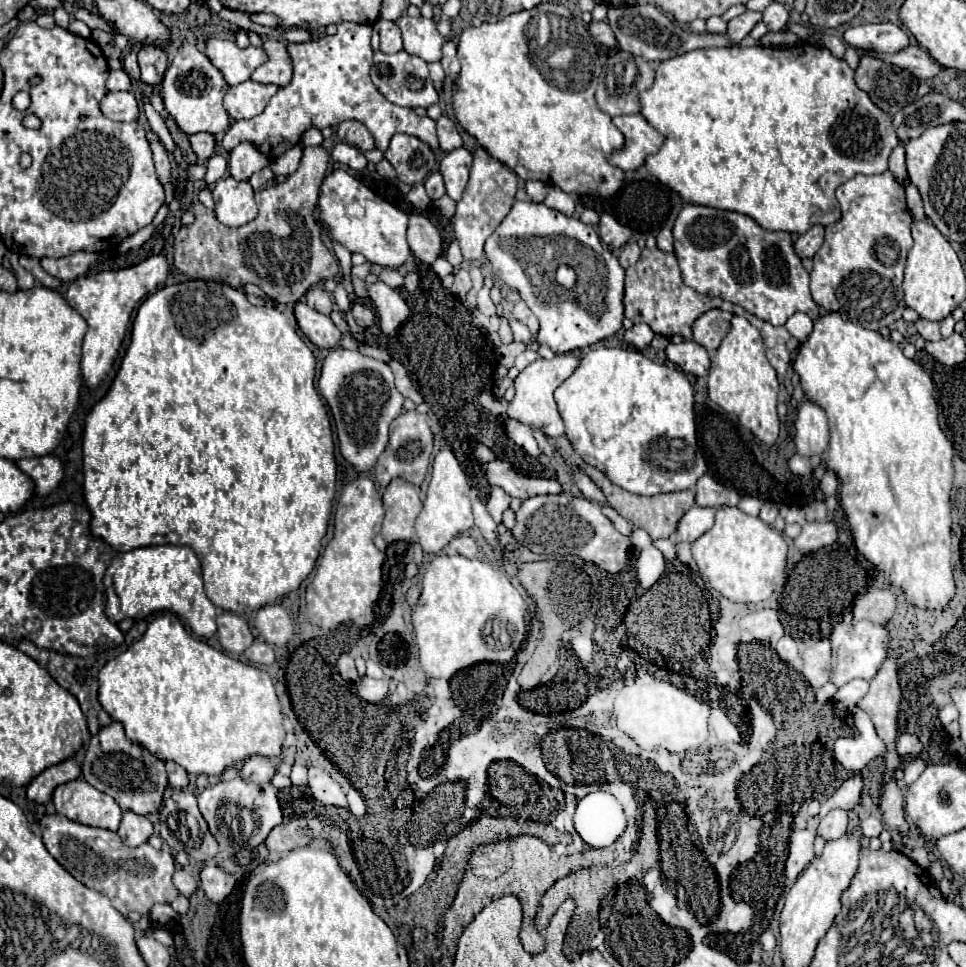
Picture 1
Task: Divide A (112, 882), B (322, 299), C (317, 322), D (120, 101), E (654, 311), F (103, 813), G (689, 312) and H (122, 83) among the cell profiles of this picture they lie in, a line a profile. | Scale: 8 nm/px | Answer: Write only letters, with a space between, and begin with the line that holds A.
A
B
C
D
E G
F
H

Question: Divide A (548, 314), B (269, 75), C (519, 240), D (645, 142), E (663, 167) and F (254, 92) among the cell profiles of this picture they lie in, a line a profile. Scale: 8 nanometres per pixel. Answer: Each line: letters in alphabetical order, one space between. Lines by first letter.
A C
B
D
E
F

